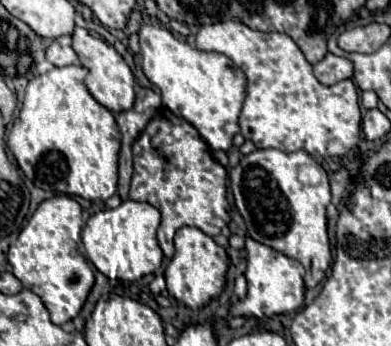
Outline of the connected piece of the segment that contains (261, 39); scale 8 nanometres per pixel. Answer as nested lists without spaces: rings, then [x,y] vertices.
[[[224,21],[204,25],[196,33],[196,49],[216,51],[230,57],[248,79],[248,95],[240,115],[240,133],[250,139],[258,149],[280,149],[284,153],[306,151],[312,157],[344,157],[360,139],[360,107],[358,93],[352,79],[344,79],[338,85],[324,85],[314,77],[312,65],[306,61],[298,45],[284,33],[262,33],[246,27],[240,21]]]

